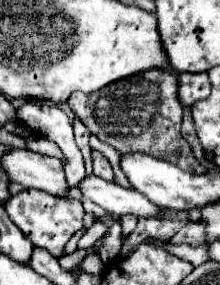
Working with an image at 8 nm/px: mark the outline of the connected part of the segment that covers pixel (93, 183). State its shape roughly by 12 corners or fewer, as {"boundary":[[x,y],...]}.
{"boundary":[[88,175],[80,193],[114,215],[154,217],[160,207],[142,193]]}

